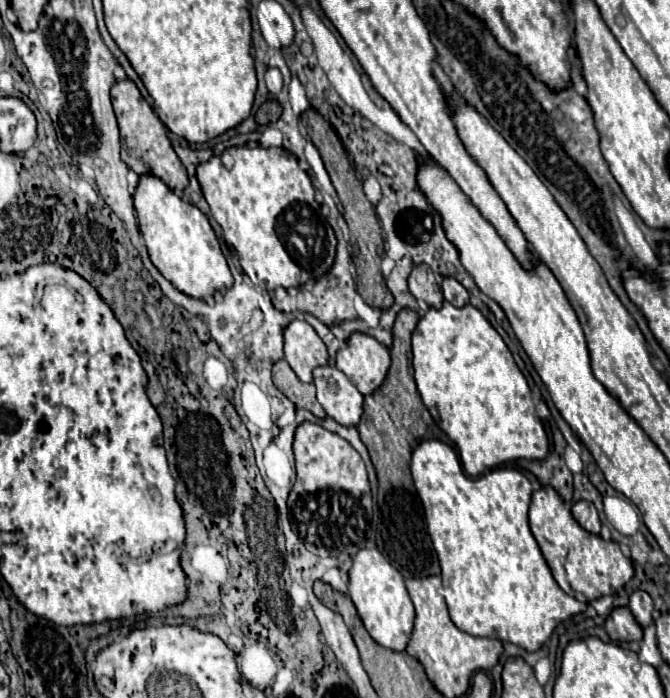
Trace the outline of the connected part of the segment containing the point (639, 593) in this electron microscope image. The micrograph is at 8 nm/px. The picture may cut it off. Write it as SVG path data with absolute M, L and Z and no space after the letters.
M636 589L632 595L630 595L630 603L628 603L632 615L636 617L636 621L646 627L650 621L652 621L652 599L646 591L642 589Z

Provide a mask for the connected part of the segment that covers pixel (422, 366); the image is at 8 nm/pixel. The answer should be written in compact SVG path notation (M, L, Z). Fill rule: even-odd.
M444 301L440 309L428 309L412 333L412 355L418 393L438 427L454 441L468 475L476 477L486 469L512 459L544 459L548 455L548 435L542 419L536 415L526 377L518 369L504 339L474 305L454 307Z

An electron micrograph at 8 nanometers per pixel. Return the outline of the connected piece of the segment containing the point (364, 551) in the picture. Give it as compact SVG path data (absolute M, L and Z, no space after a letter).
M362 547L354 557L352 557L352 567L348 571L348 595L352 603L358 609L358 615L372 635L372 639L388 649L394 651L404 651L408 637L412 633L414 625L414 605L408 597L408 591L404 587L404 577L394 569L384 555L372 547Z

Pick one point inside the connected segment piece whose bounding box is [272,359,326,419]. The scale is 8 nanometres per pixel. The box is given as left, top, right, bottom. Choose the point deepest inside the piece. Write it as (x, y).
(301, 394)

